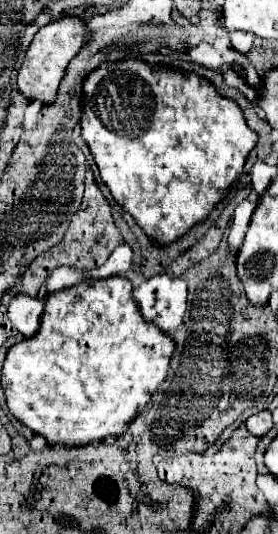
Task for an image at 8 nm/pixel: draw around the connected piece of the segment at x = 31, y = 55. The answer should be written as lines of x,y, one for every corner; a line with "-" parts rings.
61,17
41,27
35,33
25,53
25,61
17,73
17,89
21,91
21,95
27,97
29,101
41,101
43,105
51,105
55,101
59,81
65,75
65,67
79,53
83,45
85,45
85,31
77,17

